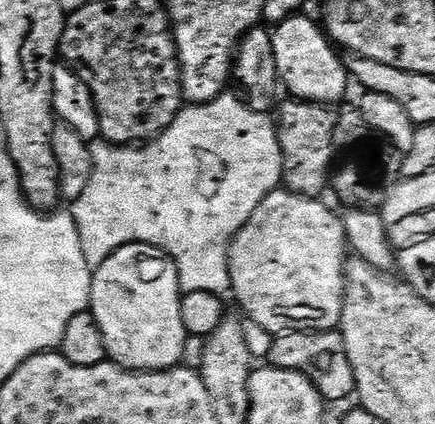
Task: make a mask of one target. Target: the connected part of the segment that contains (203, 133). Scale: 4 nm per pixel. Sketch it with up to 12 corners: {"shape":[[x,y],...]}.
{"shape":[[234,92],[152,141],[90,142],[73,202],[92,271],[122,245],[230,290],[229,247],[283,179]]}

